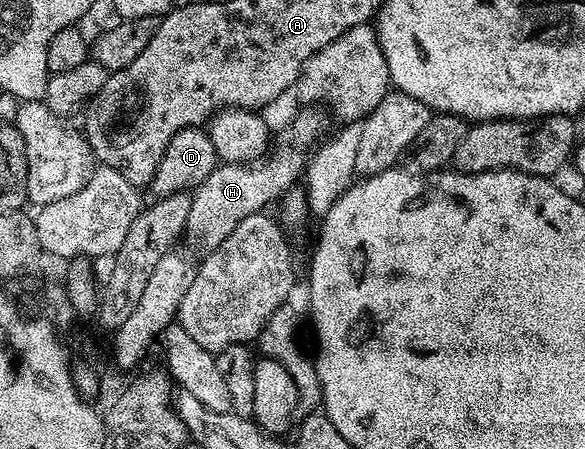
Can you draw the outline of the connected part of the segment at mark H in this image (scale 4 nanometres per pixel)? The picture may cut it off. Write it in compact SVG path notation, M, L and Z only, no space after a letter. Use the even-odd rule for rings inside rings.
M308 105L300 110L304 111L298 112L277 135L275 132L263 159L256 159L253 163L221 162L214 173L210 173L210 177L206 177L206 181L202 181L191 192L186 239L194 246L201 247L201 252L215 251L222 241L226 241L226 237L230 237L230 233L234 233L234 229L238 229L242 221L246 221L246 217L261 214L267 208L264 207L267 203L275 204L303 176L312 152L325 138L324 130L330 121L315 106Z

